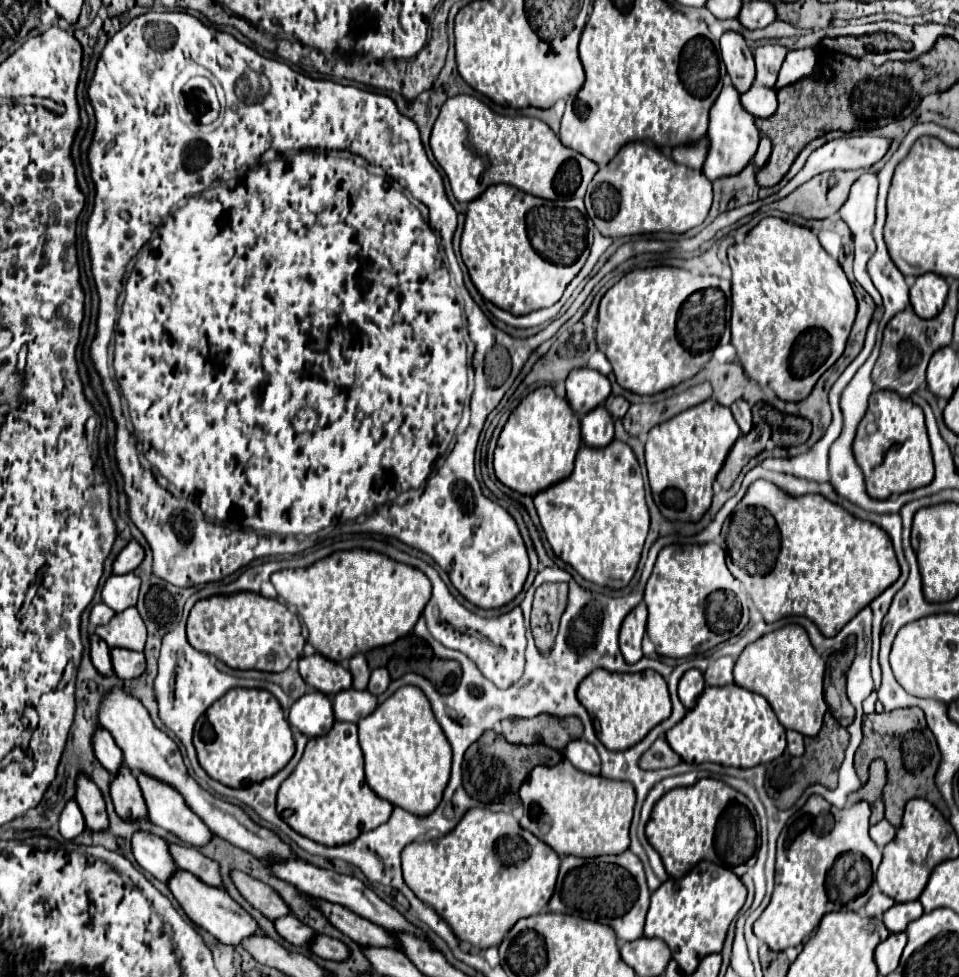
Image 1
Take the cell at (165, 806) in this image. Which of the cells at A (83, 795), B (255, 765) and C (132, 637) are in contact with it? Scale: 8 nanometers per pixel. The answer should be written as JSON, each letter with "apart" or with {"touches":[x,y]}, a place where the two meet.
{"A":"apart","B":"apart","C":"apart"}

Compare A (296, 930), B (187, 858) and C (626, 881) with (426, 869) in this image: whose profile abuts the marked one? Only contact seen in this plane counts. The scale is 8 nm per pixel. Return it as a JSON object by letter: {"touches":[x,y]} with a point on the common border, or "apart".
{"A":"apart","B":"apart","C":{"touches":[557,873]}}

